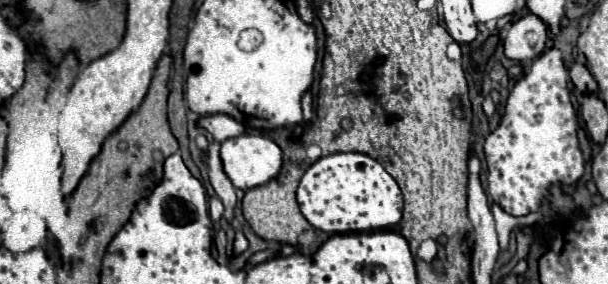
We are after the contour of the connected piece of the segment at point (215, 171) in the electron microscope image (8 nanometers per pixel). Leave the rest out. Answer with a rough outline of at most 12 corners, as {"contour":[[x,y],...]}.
{"contour":[[219,141],[207,147],[209,181],[233,219],[235,187],[223,171]]}

